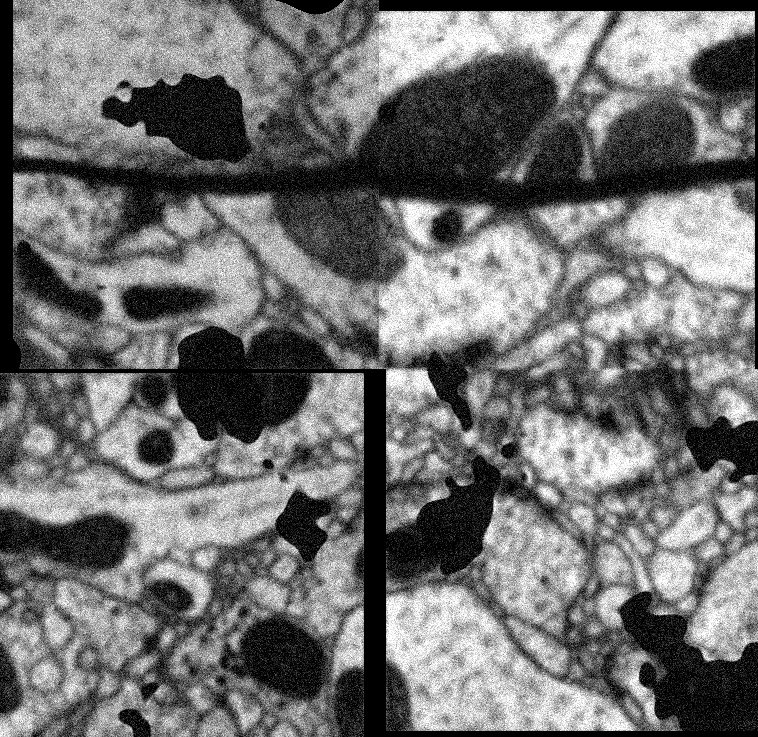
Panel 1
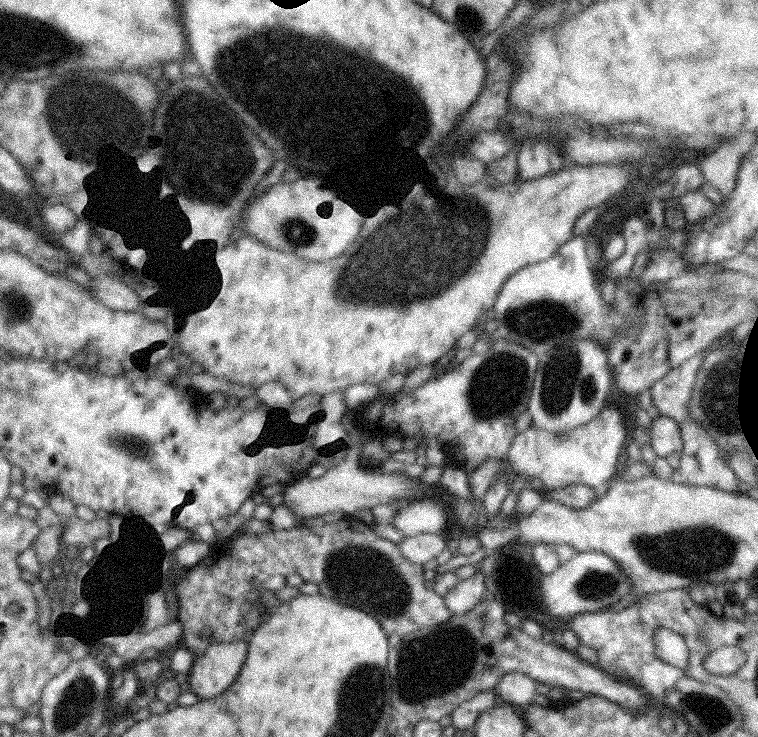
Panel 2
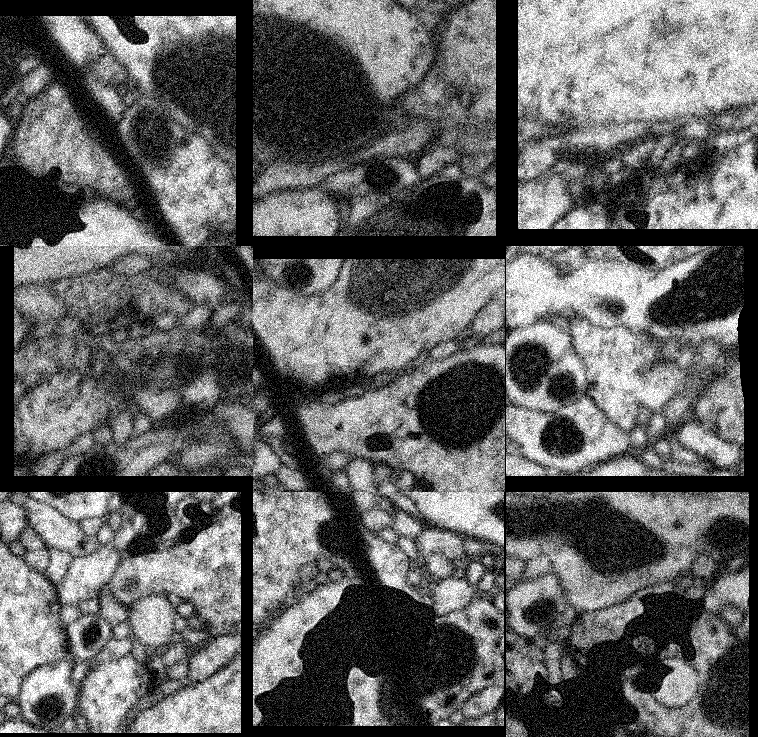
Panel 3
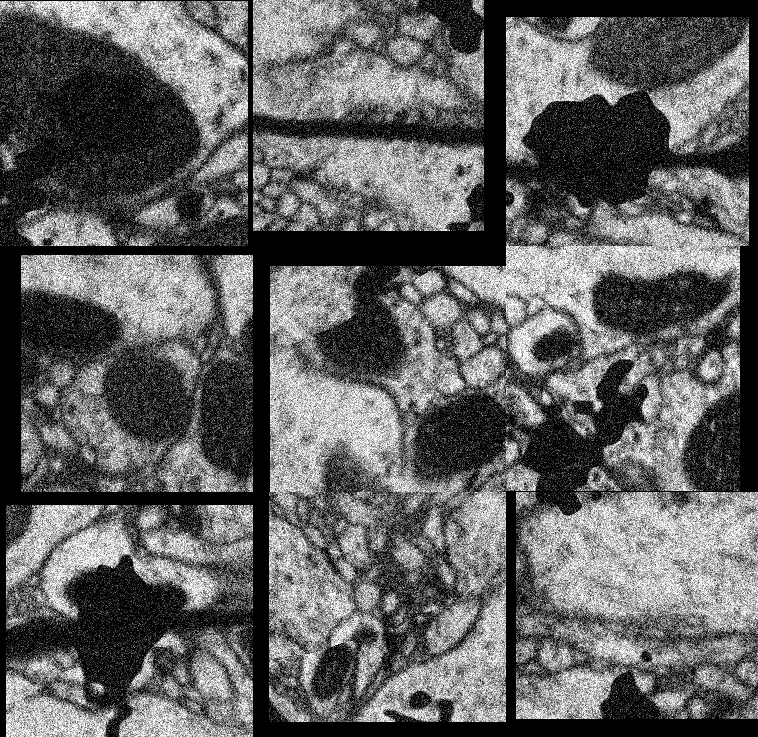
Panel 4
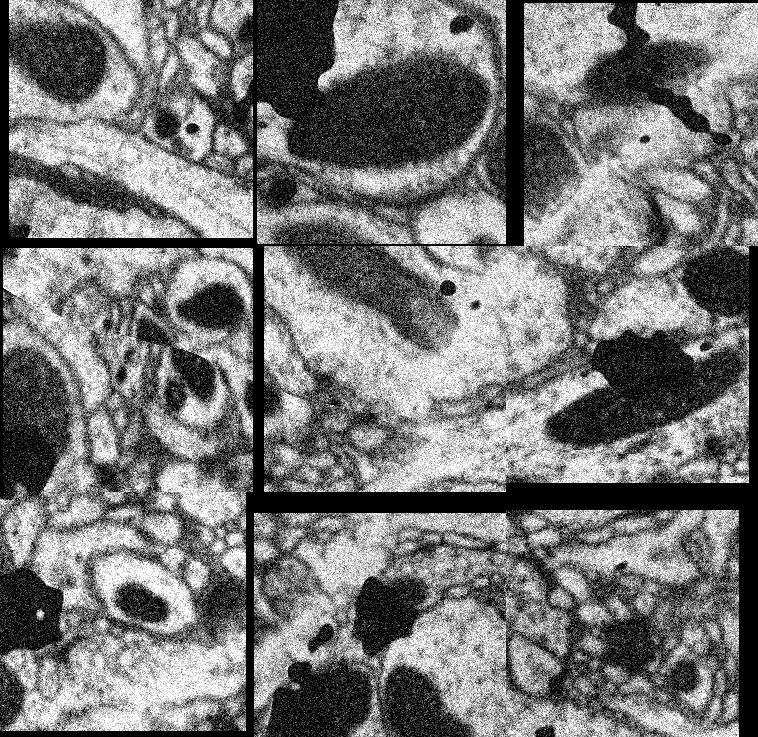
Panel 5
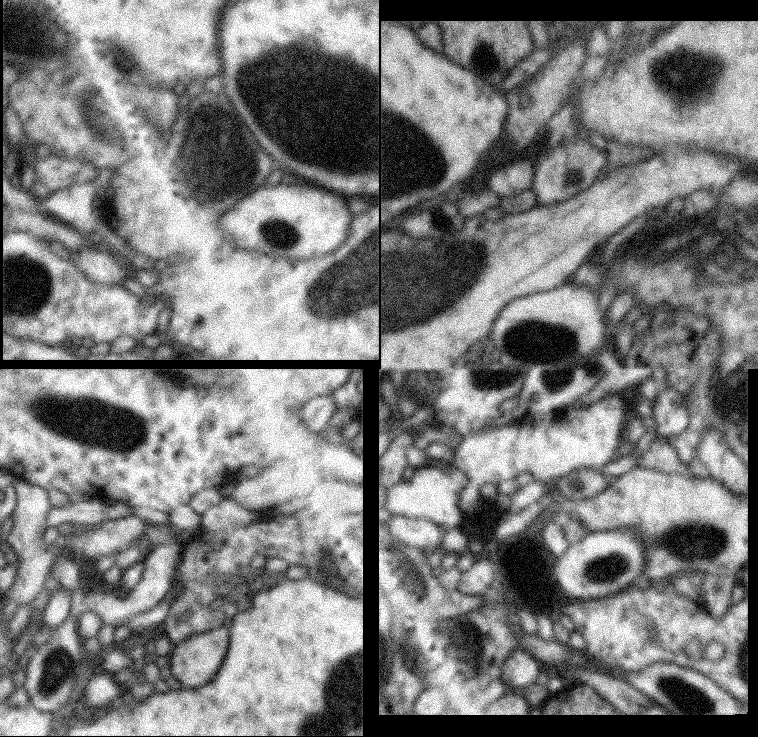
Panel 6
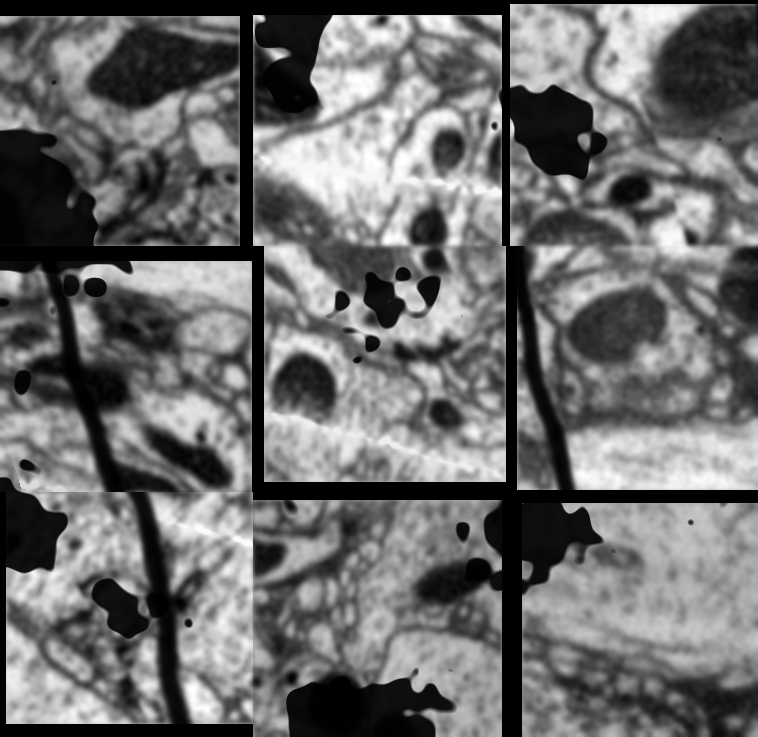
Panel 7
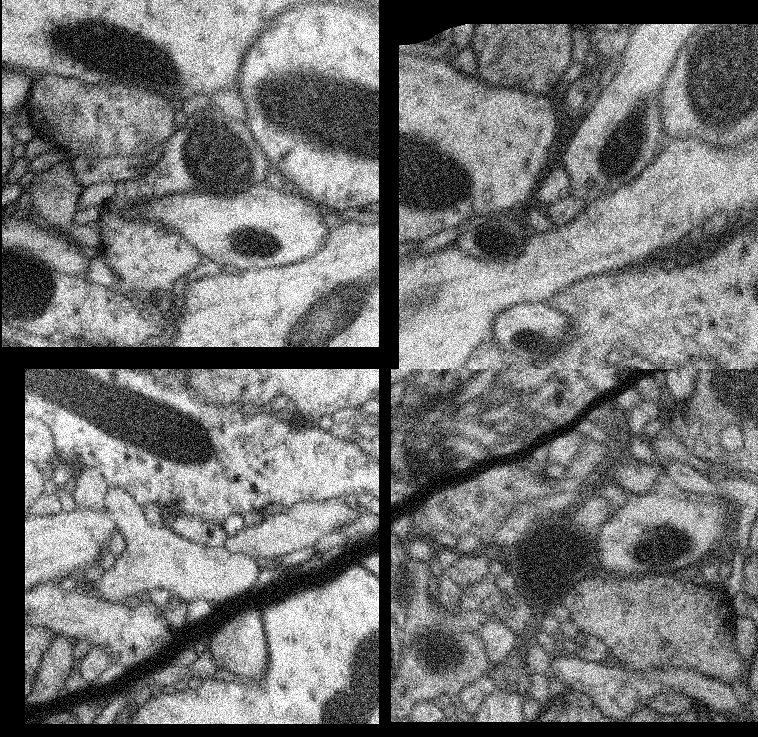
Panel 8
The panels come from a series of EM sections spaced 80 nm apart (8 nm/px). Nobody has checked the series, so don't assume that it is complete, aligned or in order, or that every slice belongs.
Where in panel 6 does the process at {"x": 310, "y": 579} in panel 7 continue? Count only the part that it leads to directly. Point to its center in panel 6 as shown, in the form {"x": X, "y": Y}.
{"x": 421, "y": 534}

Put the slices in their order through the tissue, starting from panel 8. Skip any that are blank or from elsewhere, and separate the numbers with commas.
8, 5, 6, 2, 4, 1, 3, 7

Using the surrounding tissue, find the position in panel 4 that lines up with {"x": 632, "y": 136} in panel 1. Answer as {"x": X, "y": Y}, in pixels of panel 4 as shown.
{"x": 158, "y": 376}

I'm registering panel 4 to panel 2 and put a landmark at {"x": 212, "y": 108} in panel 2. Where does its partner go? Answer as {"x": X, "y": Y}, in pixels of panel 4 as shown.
{"x": 240, "y": 385}

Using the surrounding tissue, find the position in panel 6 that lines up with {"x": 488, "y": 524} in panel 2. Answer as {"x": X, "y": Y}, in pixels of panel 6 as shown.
{"x": 485, "y": 509}

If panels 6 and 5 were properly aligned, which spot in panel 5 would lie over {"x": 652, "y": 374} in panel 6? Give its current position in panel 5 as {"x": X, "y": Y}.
{"x": 117, "y": 408}

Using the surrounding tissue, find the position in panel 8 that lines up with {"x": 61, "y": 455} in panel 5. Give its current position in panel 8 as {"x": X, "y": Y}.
{"x": 730, "y": 404}

